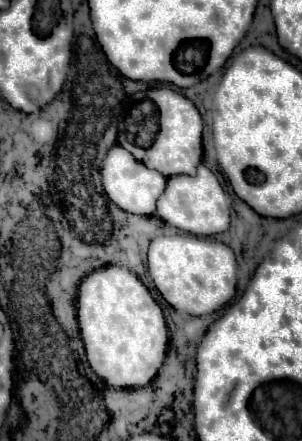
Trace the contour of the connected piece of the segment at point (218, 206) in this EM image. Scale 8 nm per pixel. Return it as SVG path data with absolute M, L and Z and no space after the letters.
M200 163L194 177L176 175L176 177L168 179L168 185L166 185L164 193L158 199L156 215L162 221L166 221L168 225L172 225L172 227L176 227L184 233L192 233L192 235L200 235L200 237L218 235L218 233L224 233L230 225L228 195L224 193L216 175Z

